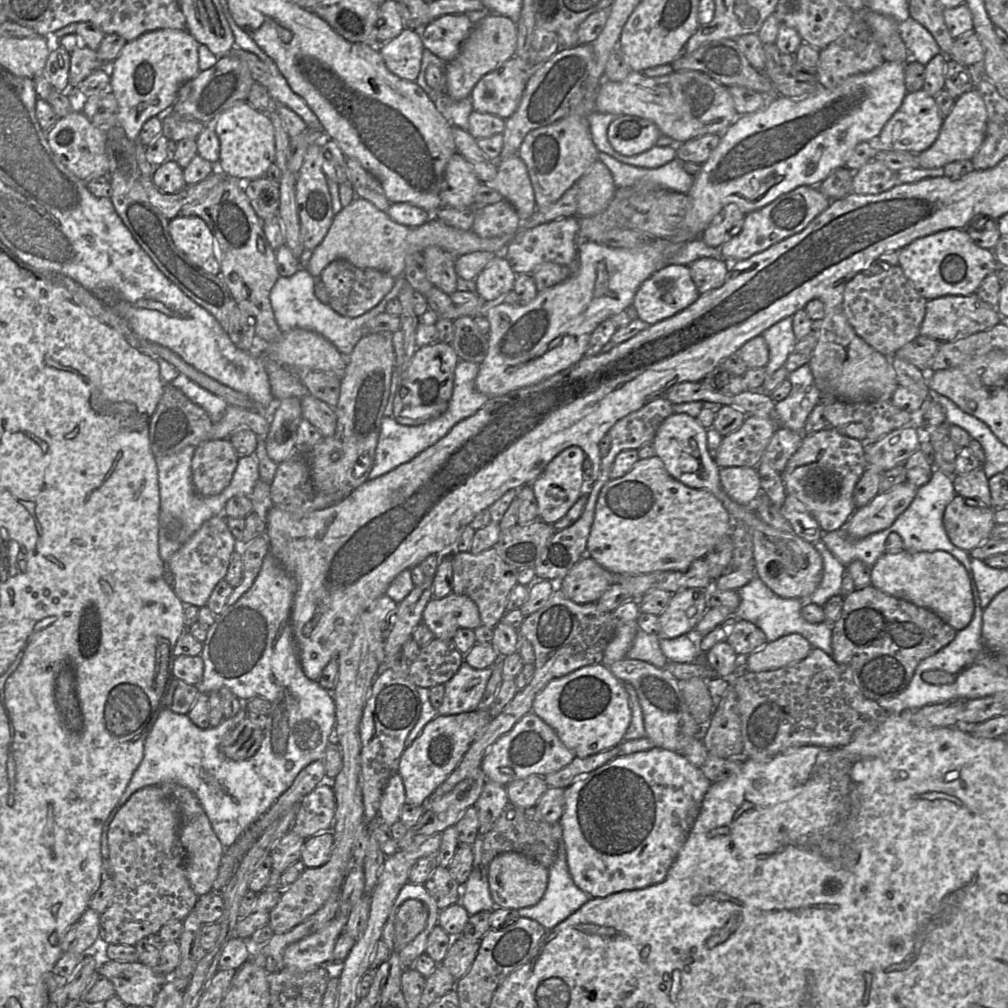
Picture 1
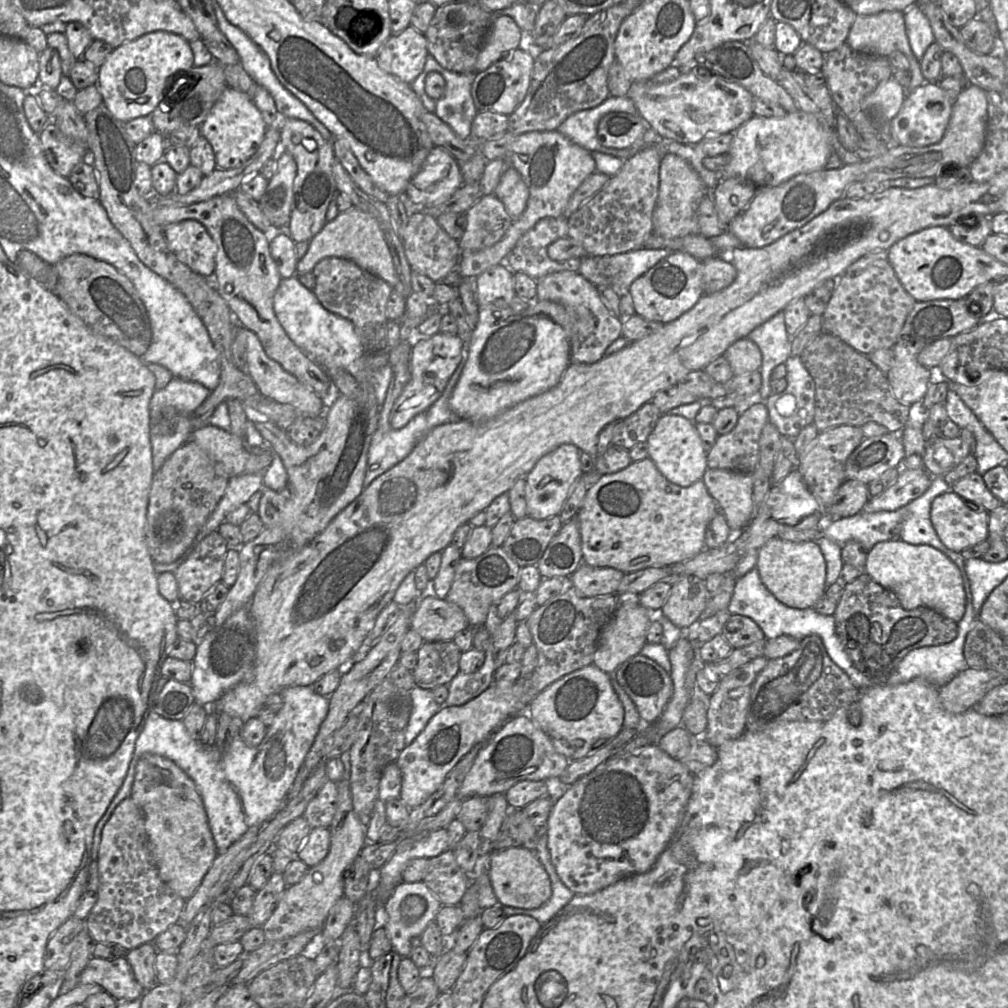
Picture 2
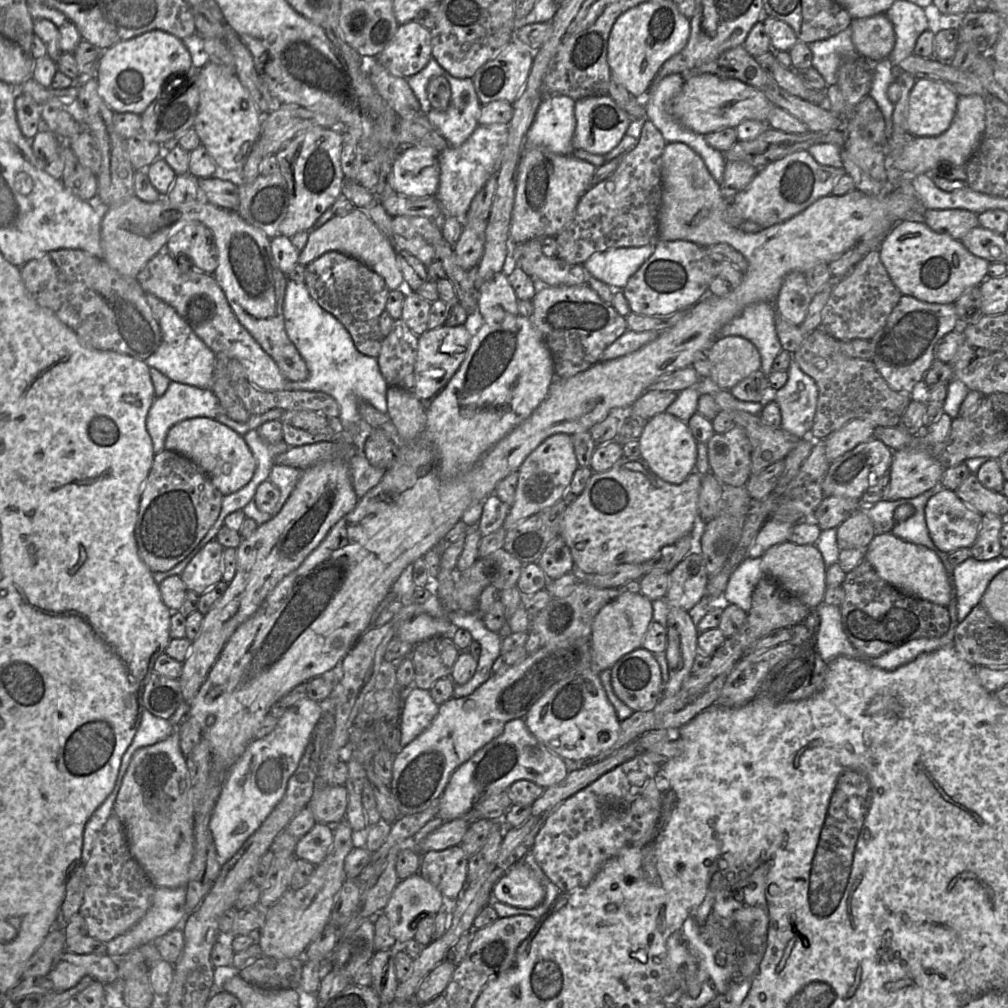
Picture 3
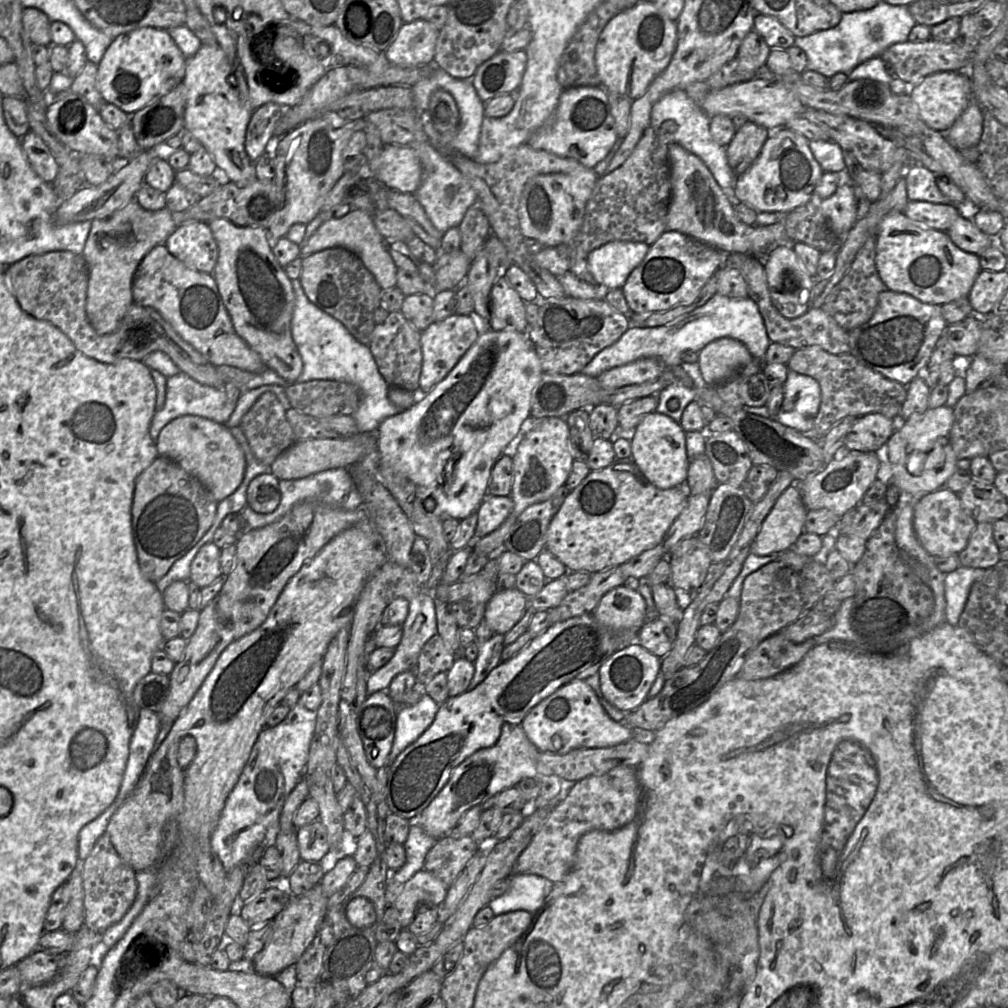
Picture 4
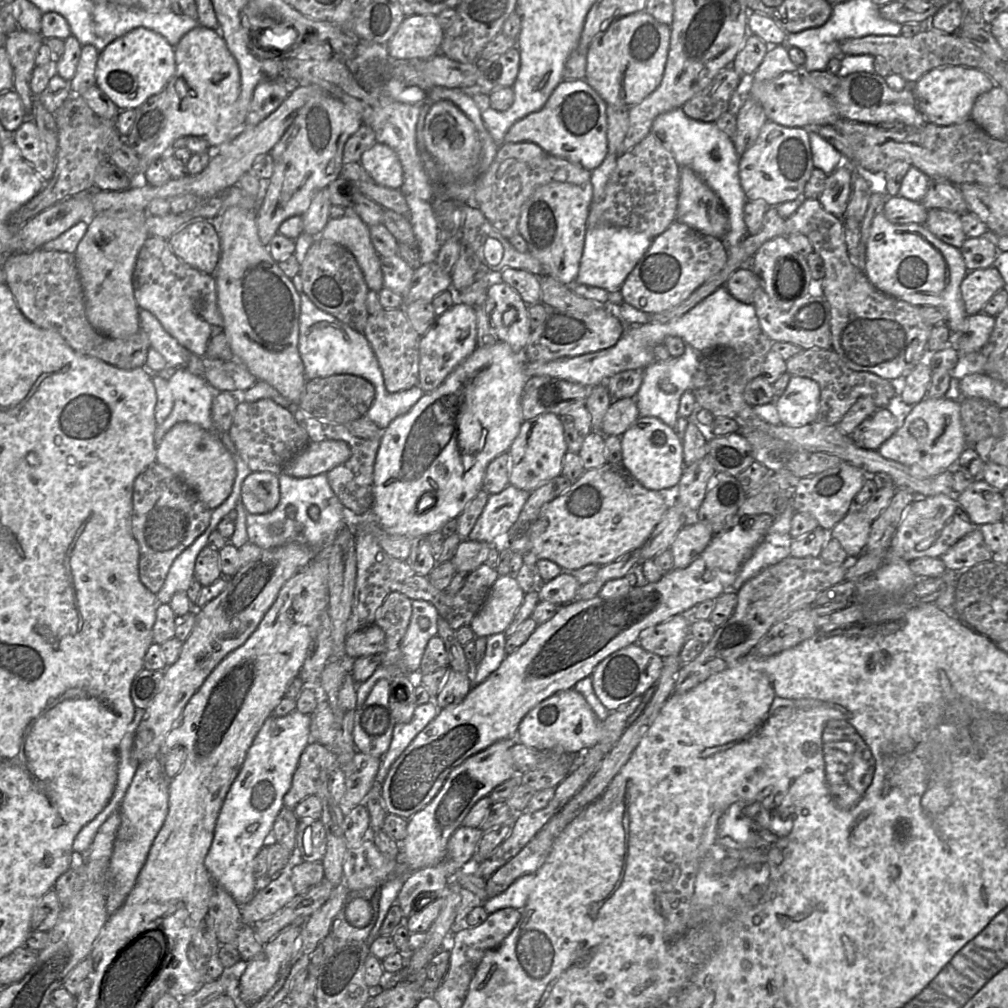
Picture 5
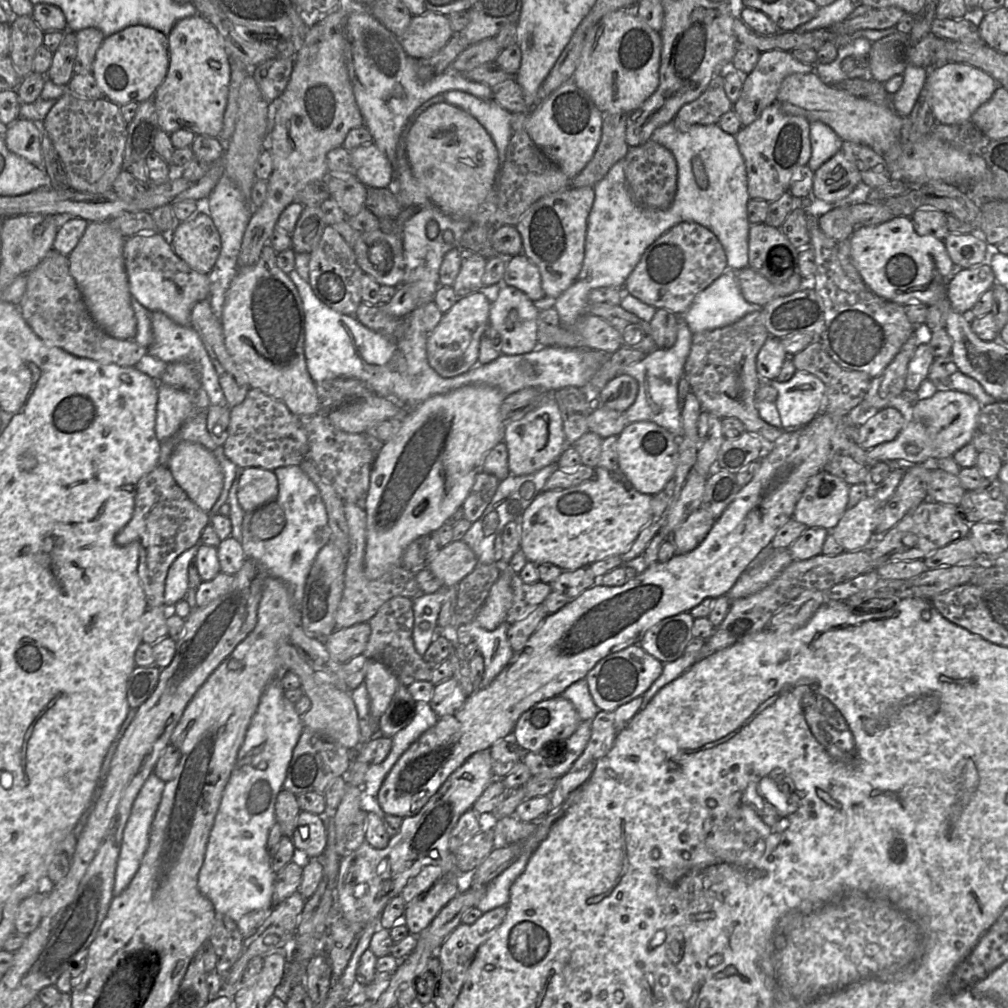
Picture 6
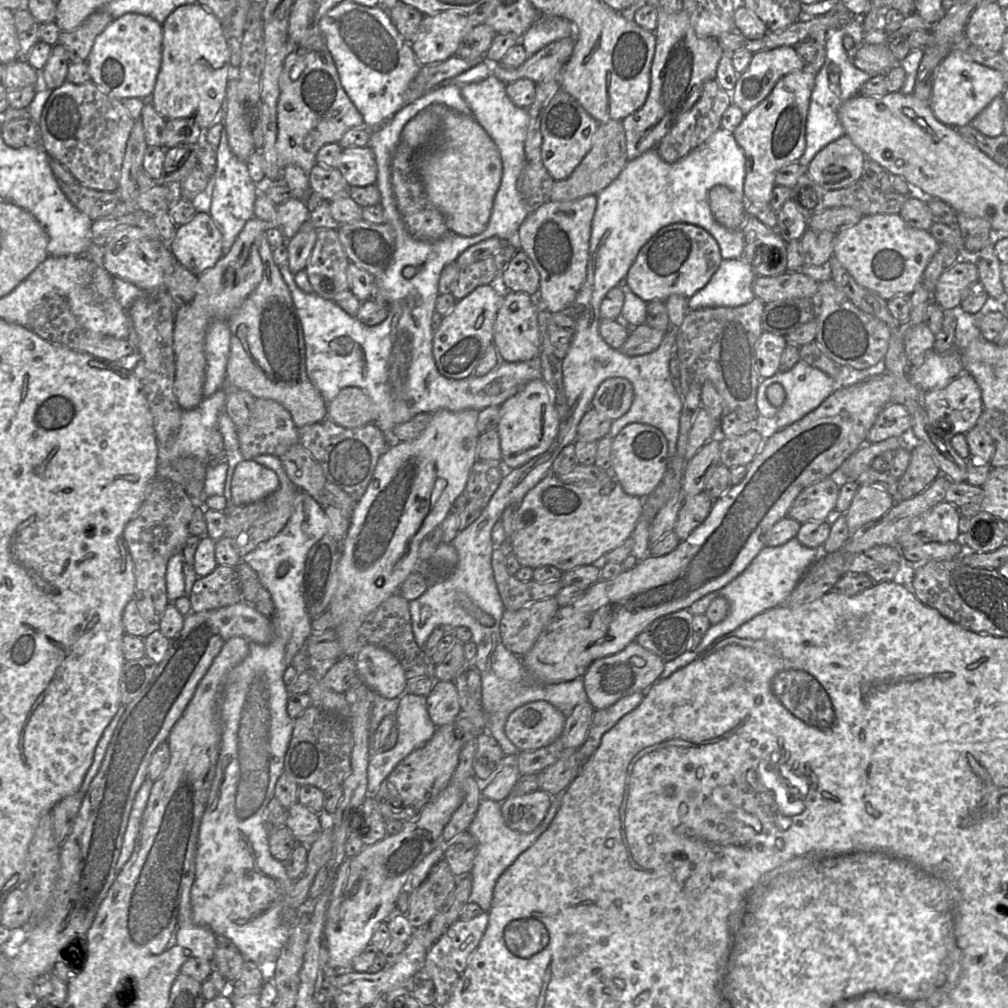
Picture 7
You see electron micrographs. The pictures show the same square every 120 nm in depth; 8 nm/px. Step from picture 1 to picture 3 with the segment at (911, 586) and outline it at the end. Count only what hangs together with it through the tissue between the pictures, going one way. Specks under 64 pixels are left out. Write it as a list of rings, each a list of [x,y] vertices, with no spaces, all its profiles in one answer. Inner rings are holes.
[[[891,532],[876,535],[864,551],[864,558],[876,573],[904,595],[927,600],[947,608],[952,586],[939,556],[929,548],[906,542]]]

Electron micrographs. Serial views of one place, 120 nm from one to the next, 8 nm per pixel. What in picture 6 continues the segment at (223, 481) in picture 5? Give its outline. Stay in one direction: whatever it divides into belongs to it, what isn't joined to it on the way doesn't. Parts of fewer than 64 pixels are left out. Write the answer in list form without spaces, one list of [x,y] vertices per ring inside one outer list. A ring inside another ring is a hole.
[[[181,441],[175,446],[167,468],[177,484],[200,510],[209,512],[212,509],[222,491],[223,473],[211,451],[199,443]]]

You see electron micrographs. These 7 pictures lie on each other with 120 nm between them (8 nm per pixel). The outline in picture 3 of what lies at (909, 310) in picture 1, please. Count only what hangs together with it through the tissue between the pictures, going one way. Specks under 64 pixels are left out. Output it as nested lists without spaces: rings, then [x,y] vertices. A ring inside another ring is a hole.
[[[873,249],[847,276],[837,281],[822,310],[820,328],[838,341],[870,340],[884,327],[901,296],[881,262],[879,249]]]

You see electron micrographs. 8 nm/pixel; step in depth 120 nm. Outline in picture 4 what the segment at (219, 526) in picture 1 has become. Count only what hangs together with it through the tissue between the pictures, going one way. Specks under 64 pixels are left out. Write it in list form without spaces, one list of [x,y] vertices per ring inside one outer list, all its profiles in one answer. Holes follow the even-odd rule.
[[[213,542],[205,544],[191,563],[189,580],[200,589],[219,580],[222,577],[220,556],[221,549]]]

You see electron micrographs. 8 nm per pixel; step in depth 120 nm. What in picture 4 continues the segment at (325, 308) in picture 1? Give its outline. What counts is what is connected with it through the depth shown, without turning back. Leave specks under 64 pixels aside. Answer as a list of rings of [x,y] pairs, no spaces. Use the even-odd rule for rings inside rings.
[[[299,279],[291,280],[291,284],[295,293],[291,334],[303,362],[302,373],[294,383],[335,380],[357,385],[362,390],[363,398],[351,416],[356,420],[358,433],[376,433],[383,420],[402,410],[389,400],[389,385],[380,374],[373,354],[369,347],[357,341],[340,321],[308,299]]]

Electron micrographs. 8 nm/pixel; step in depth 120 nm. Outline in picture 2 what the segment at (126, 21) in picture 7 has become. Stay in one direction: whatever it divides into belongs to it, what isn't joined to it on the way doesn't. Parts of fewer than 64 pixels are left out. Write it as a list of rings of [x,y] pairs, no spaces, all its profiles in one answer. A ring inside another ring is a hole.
[[[153,31],[132,41],[127,41],[113,49],[105,62],[98,68],[98,88],[103,96],[103,103],[117,119],[127,122],[140,116],[150,115],[164,99],[167,92],[167,81],[181,78],[180,72],[194,66],[194,54],[189,41],[169,31]]]

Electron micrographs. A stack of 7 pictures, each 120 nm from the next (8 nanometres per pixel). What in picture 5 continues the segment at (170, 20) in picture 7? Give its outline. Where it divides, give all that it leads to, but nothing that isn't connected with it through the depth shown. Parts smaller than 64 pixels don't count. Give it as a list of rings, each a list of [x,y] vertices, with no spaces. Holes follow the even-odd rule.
[[[198,25],[187,32],[174,47],[175,73],[163,89],[168,96],[166,123],[148,149],[139,156],[138,174],[131,178],[131,186],[137,186],[148,166],[169,153],[169,147],[180,137],[197,136],[206,140],[210,148],[217,148],[229,139],[235,128],[236,102],[240,93],[240,72],[237,62],[228,50],[219,32]]]

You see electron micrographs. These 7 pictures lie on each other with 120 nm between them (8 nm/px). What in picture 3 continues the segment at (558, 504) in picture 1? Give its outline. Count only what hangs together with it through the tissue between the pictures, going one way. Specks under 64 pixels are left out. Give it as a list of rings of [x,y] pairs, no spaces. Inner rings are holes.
[[[564,433],[554,434],[544,440],[518,469],[518,483],[514,503],[502,528],[512,529],[522,520],[553,506],[563,498],[569,487],[575,471],[579,468],[574,452],[572,436]]]

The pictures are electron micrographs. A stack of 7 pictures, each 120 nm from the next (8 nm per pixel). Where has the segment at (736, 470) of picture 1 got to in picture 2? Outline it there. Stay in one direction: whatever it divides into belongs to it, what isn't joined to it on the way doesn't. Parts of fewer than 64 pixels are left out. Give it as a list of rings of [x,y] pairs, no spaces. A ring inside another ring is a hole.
[[[708,468],[703,481],[733,534],[747,527],[754,510],[752,475]]]

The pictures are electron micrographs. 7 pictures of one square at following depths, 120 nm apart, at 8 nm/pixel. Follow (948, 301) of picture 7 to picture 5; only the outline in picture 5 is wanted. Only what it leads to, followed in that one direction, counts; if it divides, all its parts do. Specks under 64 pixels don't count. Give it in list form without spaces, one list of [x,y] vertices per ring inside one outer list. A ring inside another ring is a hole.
[[[994,266],[968,271],[960,285],[967,316],[981,313],[987,301],[1004,286],[1002,275]]]

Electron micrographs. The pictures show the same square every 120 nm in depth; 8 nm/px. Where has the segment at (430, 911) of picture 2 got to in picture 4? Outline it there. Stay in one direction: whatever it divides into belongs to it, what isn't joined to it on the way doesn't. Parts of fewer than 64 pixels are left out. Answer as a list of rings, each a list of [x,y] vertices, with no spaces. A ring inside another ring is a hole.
[[[424,869],[418,871],[405,883],[392,904],[399,913],[402,929],[408,929],[417,913],[426,911],[428,908],[440,907],[447,891],[448,887],[440,879]],[[420,905],[425,907],[417,907]]]

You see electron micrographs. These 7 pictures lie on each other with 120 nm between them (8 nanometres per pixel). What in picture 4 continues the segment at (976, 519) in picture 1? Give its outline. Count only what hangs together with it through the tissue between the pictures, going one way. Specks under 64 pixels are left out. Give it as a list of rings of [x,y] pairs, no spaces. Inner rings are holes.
[[[941,487],[922,495],[914,504],[914,532],[923,548],[933,557],[959,554],[967,546],[970,535],[977,525],[958,494]]]

